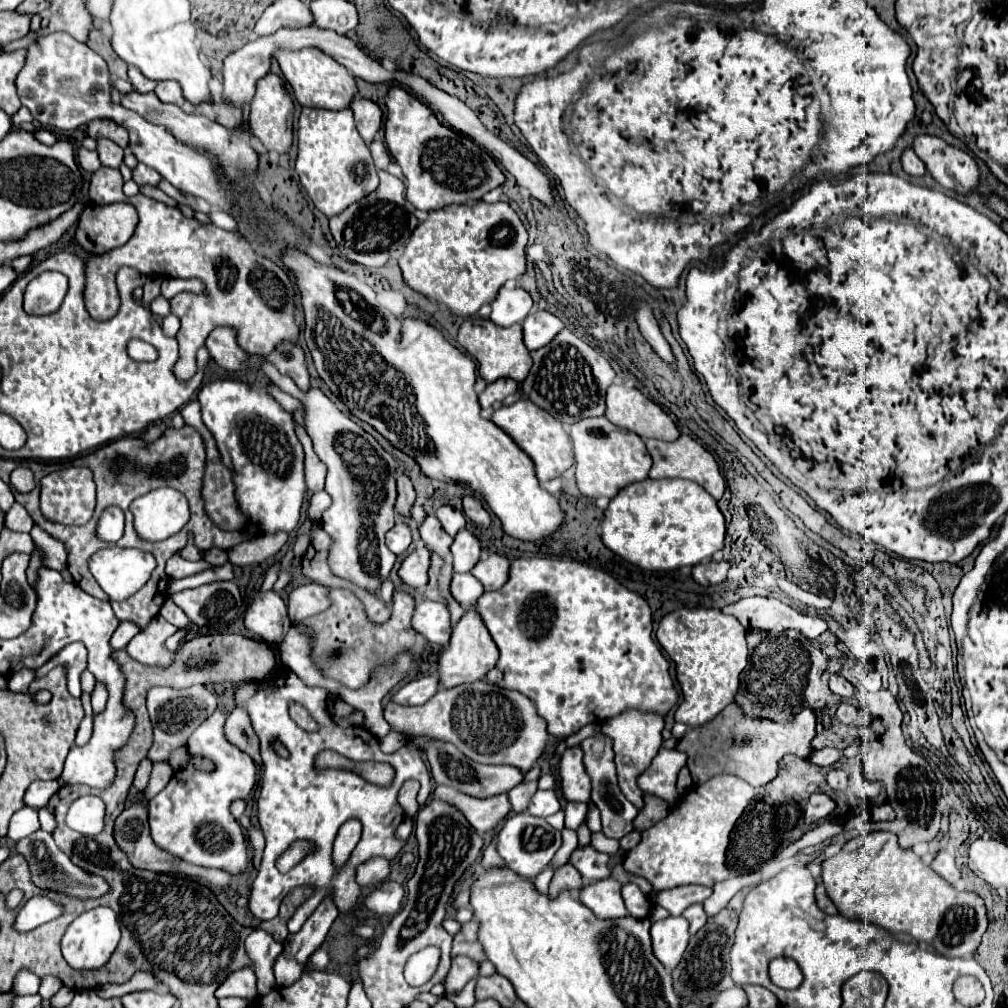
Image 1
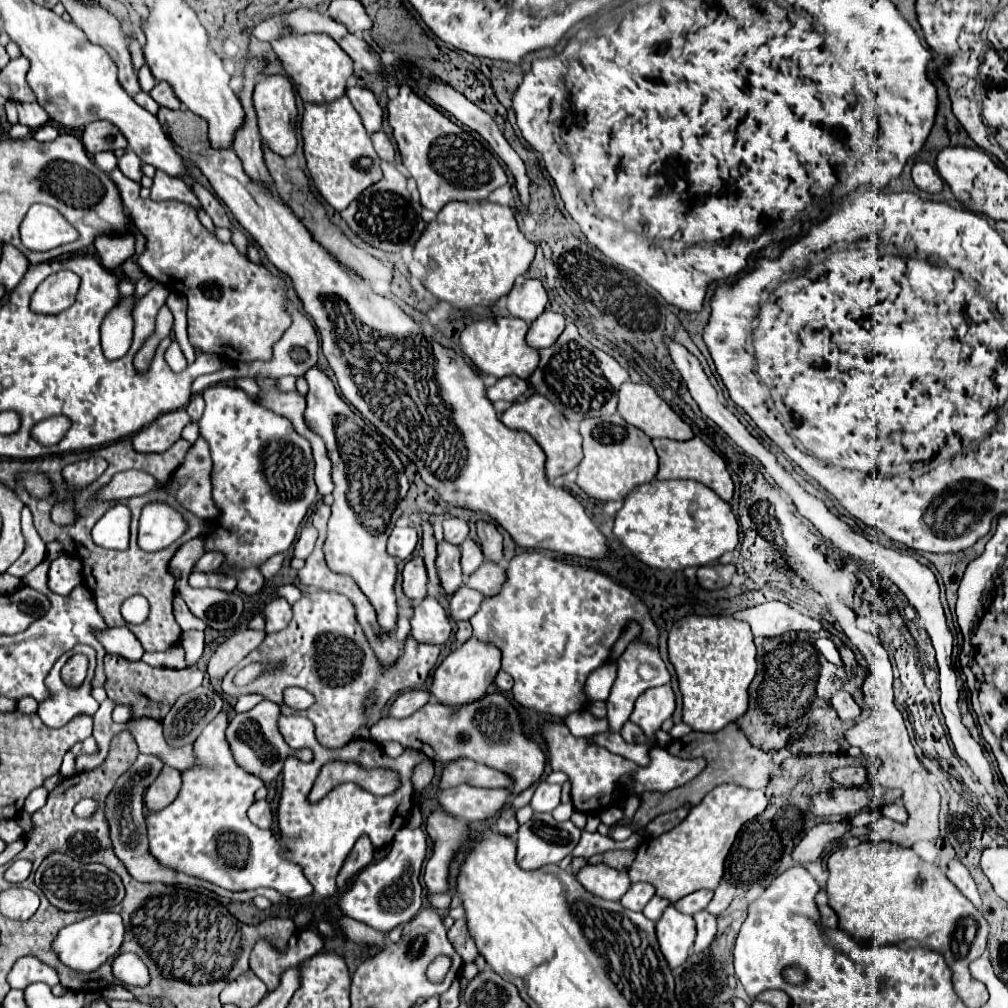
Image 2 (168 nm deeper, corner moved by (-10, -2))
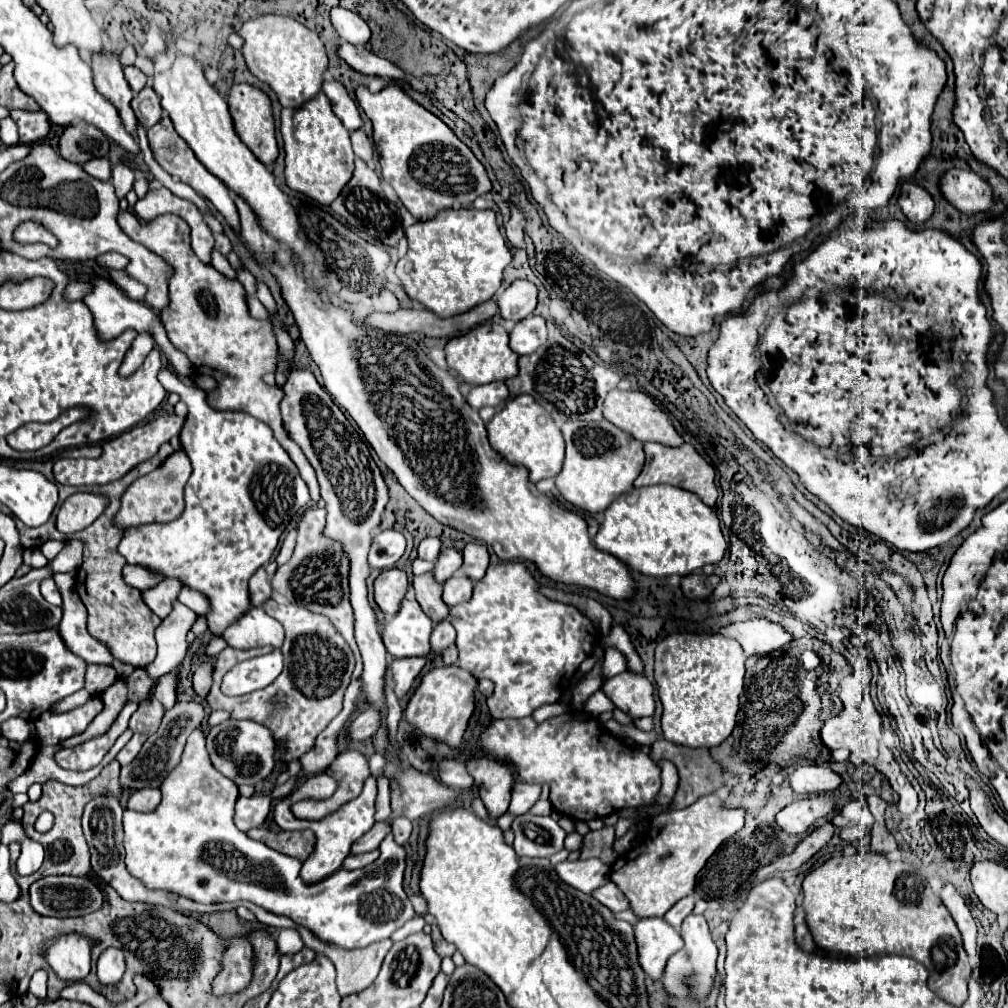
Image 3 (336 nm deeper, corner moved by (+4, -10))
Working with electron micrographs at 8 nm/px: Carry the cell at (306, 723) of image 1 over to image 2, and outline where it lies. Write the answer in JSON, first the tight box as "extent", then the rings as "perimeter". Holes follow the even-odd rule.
{"extent":[223,591,441,749],"perimeter":[[[311,591],[305,593],[299,601],[295,601],[291,609],[293,609],[293,619],[289,627],[285,631],[265,635],[263,643],[255,647],[239,665],[235,665],[223,677],[223,691],[231,697],[259,693],[265,699],[279,703],[283,715],[303,715],[311,719],[315,725],[317,741],[329,749],[337,749],[349,743],[355,731],[363,723],[375,725],[375,721],[379,721],[381,717],[381,709],[393,695],[407,689],[419,689],[427,681],[429,671],[435,667],[437,657],[441,653],[437,645],[419,645],[415,643],[415,639],[407,639],[403,647],[403,655],[397,659],[397,663],[387,671],[375,671],[375,653],[371,651],[355,619],[351,601],[347,597],[339,593]],[[255,661],[265,661],[265,663],[275,661],[281,663],[281,667],[261,675],[257,681],[253,681],[247,687],[235,687],[233,685],[235,673],[247,663],[255,663]],[[291,685],[309,689],[309,693],[315,697],[315,705],[309,707],[307,711],[295,711],[283,705],[283,689]],[[371,689],[377,689],[377,703],[373,707],[371,719],[367,719],[363,713],[363,703]]]}

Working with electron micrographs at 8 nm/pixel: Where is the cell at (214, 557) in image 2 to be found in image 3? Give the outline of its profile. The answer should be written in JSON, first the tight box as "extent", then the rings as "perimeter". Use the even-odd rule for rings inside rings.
{"extent":[143,579,183,619],"perimeter":[[[163,579],[157,587],[143,591],[143,601],[149,605],[151,611],[155,611],[157,617],[165,619],[171,611],[173,599],[177,599],[183,583],[179,579]]]}

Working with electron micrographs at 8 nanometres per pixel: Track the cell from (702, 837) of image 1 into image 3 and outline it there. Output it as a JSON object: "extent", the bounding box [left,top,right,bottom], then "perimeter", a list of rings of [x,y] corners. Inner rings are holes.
{"extent":[611,795,745,917],"perimeter":[[[717,795],[699,797],[693,805],[679,811],[659,813],[651,819],[645,839],[611,865],[611,881],[625,893],[637,917],[663,917],[675,901],[695,893],[697,875],[707,859],[743,825],[745,809],[723,807]]]}

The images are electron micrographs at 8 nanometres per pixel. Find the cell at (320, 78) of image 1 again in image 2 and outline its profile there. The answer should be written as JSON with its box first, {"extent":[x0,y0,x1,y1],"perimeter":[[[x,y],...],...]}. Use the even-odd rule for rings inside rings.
{"extent":[271,33,353,103],"perimeter":[[[289,33],[271,41],[273,51],[277,53],[285,73],[293,79],[297,93],[307,103],[327,103],[345,95],[347,79],[353,75],[351,57],[325,33]]]}

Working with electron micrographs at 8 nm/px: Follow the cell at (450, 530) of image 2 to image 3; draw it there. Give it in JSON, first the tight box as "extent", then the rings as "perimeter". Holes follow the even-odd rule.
{"extent":[417,537,443,563],"perimeter":[[[425,537],[425,539],[419,543],[417,553],[419,553],[421,559],[427,559],[427,561],[435,563],[435,561],[437,561],[437,555],[441,553],[441,545],[443,545],[443,543],[441,543],[439,537]]]}

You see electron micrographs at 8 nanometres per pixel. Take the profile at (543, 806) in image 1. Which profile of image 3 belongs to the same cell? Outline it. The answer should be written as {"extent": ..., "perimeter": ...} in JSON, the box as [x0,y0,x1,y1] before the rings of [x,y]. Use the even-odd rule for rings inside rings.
{"extent":[509,781,541,815],"perimeter":[[[517,781],[511,793],[511,805],[509,811],[513,815],[523,815],[527,813],[541,795],[541,785],[533,785],[533,783],[525,783],[525,781]]]}

